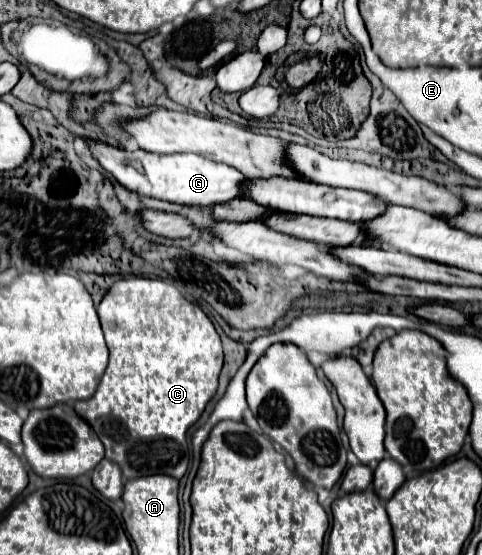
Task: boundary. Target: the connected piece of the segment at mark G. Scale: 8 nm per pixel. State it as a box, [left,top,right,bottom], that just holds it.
[81,136,245,206]

